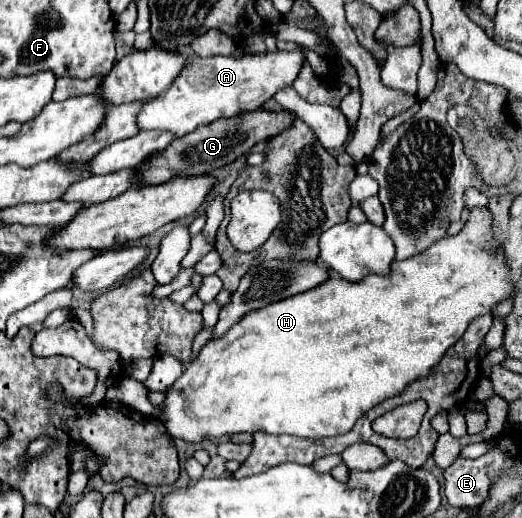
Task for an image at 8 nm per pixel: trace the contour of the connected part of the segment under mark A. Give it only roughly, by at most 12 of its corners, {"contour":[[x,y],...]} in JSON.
{"contour":[[300,51],[192,59],[144,101],[140,131],[176,137],[260,109]]}

